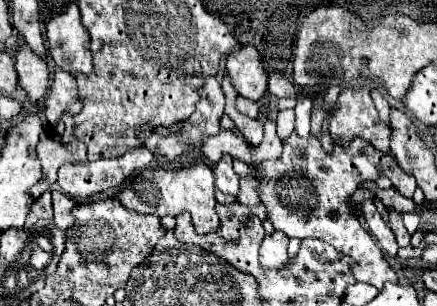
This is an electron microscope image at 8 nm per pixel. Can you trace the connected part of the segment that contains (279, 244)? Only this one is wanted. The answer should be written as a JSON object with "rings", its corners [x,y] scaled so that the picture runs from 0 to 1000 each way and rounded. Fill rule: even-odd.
{"rings":[[[629,755],[611,768],[593,814],[593,859],[606,879],[648,879],[657,866],[657,794],[661,775],[652,761]]]}

